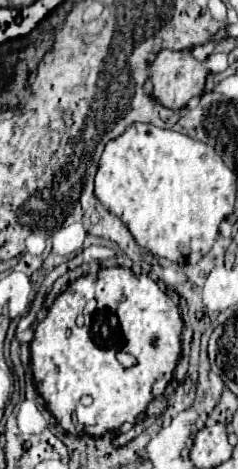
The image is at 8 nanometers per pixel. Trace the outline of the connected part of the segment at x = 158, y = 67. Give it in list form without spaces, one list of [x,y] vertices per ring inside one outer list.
[[[162,49],[150,63],[152,95],[166,109],[182,109],[186,103],[202,95],[208,71],[196,61],[188,49]]]

